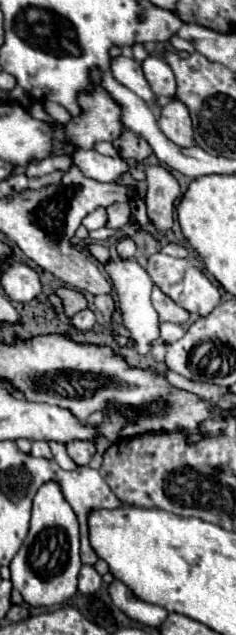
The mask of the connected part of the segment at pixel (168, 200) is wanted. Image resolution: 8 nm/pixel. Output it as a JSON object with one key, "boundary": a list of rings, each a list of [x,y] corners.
{"boundary":[[[133,160],[131,164],[147,174],[147,216],[159,232],[167,232],[173,226],[175,202],[181,198],[177,178],[165,166],[139,164]]]}

